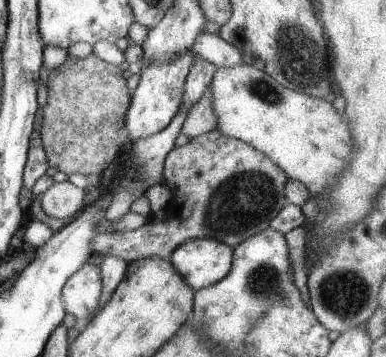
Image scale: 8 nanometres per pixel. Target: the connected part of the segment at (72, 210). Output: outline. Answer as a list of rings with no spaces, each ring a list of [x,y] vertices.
[[[66,180],[53,182],[37,197],[45,215],[68,221],[77,211],[82,209],[83,194],[83,189],[77,188]]]

